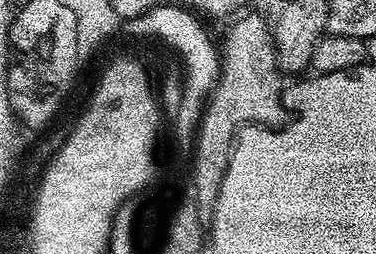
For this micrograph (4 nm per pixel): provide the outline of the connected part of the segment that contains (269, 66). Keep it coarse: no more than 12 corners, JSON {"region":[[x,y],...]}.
{"region":[[242,16],[193,148],[197,189],[219,196],[237,129],[289,120],[272,25]]}

